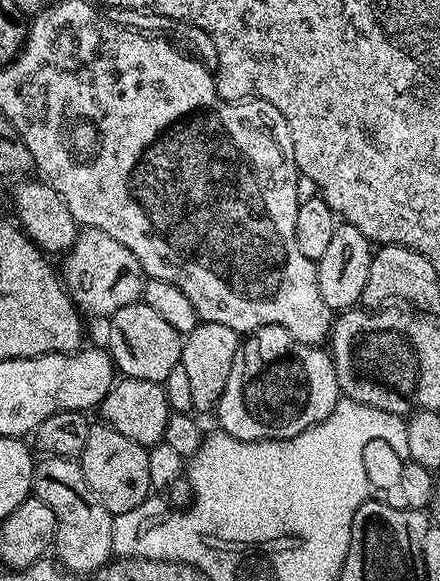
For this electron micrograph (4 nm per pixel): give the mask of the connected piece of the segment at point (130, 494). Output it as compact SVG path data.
M102 421L96 422L89 429L81 462L89 489L93 489L101 505L105 505L105 509L109 509L112 516L129 513L129 509L137 509L137 505L141 505L141 501L145 501L152 494L148 448L137 445L137 441L129 441L129 437L117 433L117 429L108 427Z

